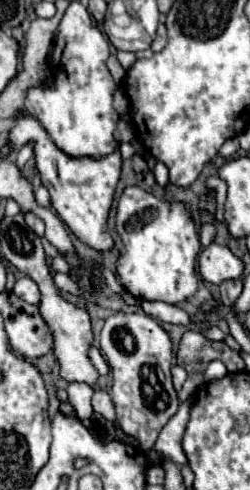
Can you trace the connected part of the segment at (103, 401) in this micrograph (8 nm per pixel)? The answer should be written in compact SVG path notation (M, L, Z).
M97 389L97 391L95 391L95 395L93 395L93 411L99 413L99 415L103 415L103 417L105 417L107 421L111 421L113 425L119 425L107 389Z

